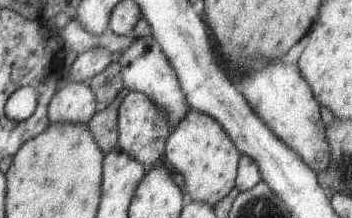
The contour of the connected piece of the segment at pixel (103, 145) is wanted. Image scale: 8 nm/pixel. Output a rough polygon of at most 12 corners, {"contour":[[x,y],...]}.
{"contour":[[128,91],[87,124],[104,154],[119,145],[117,116]]}

